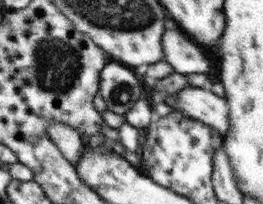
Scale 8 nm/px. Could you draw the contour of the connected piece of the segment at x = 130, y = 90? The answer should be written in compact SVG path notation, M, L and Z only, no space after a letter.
M110 61L102 69L101 97L107 110L125 115L143 97L139 72L123 63Z

